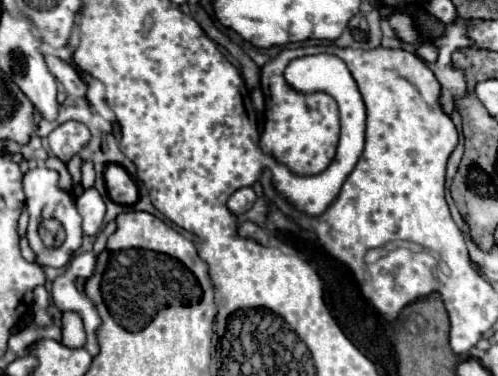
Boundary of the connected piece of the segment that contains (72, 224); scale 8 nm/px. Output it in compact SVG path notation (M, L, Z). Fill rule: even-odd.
M37 166L33 170L23 175L23 192L26 196L27 212L29 212L29 226L27 226L27 240L29 240L29 246L33 248L33 252L37 254L37 264L45 264L45 266L67 266L67 262L73 258L73 254L77 252L77 248L81 246L81 238L83 238L83 232L81 232L81 216L76 208L75 200L69 192L61 190L57 181L59 180L59 174L53 172L53 170L47 170L43 166ZM45 218L55 218L63 224L65 232L67 232L67 238L65 242L59 246L59 248L47 248L43 244L43 240L39 238L37 234L37 226L41 220Z

